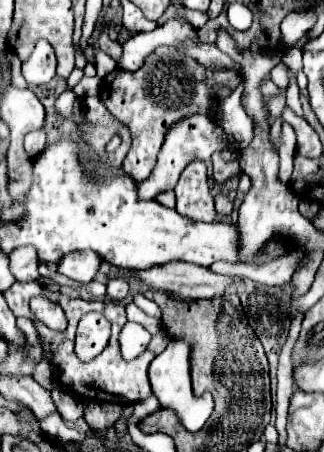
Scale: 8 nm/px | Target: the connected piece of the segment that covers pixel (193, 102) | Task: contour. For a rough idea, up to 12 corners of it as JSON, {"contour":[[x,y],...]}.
{"contour":[[172,46],[136,72],[102,80],[100,100],[128,126],[122,170],[138,182],[156,164],[164,128],[232,70],[206,70]]}

